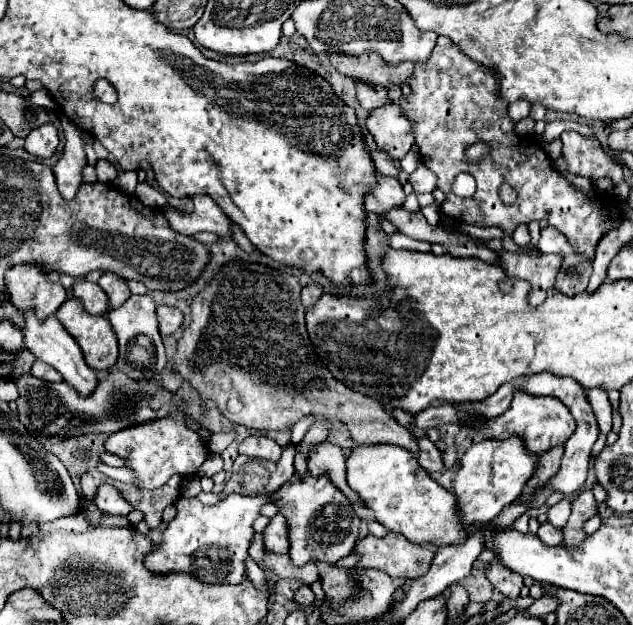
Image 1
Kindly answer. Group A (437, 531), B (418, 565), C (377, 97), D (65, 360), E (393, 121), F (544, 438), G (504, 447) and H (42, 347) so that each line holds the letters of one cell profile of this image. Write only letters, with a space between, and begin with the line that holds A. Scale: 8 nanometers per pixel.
A
B
C
D H
E
F
G

